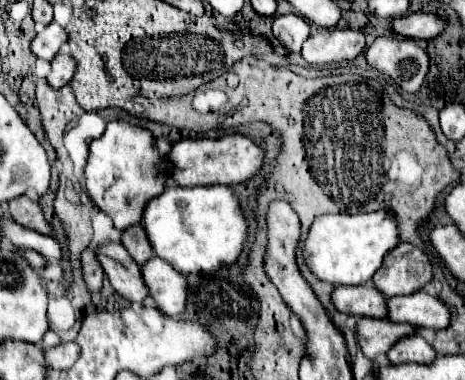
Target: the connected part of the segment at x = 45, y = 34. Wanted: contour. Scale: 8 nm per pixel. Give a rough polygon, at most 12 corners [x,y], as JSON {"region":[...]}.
{"region":[[58,23],[44,27],[30,49],[38,59],[52,61],[66,43]]}

